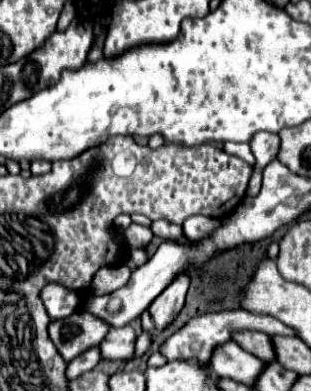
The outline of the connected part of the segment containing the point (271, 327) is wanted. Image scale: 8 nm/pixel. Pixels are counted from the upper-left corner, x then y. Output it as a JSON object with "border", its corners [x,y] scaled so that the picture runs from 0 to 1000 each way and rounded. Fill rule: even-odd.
{"border":[[[743,790],[743,795],[711,795],[711,801],[659,801],[646,811],[614,816],[601,831],[588,831],[563,857],[550,857],[524,882],[518,882],[518,903],[543,918],[640,918],[640,928],[666,928],[678,913],[678,898],[736,872],[743,867],[743,847],[762,841],[820,841],[820,847],[846,847],[859,857],[949,857],[949,847],[936,847],[923,831],[910,831],[891,816],[871,816],[865,806],[814,806],[794,801],[781,790]]]}

